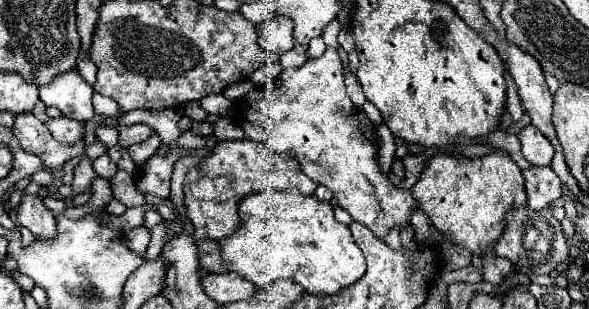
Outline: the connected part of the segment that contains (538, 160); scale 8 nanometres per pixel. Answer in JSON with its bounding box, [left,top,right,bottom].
[519,124,553,166]

